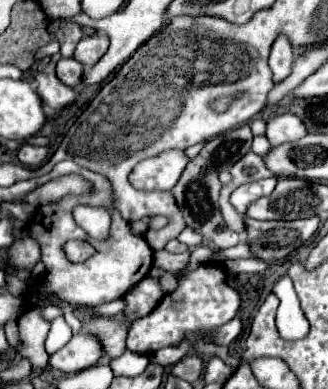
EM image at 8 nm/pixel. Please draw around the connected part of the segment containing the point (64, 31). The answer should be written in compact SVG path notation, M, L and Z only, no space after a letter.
M66 22L66 24L62 24L62 26L58 28L56 38L58 38L58 42L62 44L62 48L60 48L62 58L70 58L70 56L74 54L74 48L76 48L76 44L80 42L82 36L84 36L84 34L82 34L82 28L80 28L78 24L74 24L74 22Z

